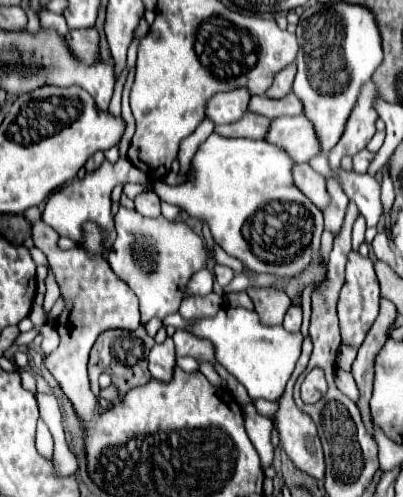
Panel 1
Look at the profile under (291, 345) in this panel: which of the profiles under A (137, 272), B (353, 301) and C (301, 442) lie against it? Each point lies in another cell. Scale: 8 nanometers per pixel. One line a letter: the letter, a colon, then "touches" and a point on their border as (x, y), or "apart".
A: touches (169, 314)
B: apart
C: touches (293, 371)

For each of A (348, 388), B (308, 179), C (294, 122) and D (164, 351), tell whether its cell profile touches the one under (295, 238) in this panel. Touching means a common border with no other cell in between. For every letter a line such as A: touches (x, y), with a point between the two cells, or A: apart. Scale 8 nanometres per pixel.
A: apart
B: touches (302, 191)
C: touches (280, 149)
D: apart

